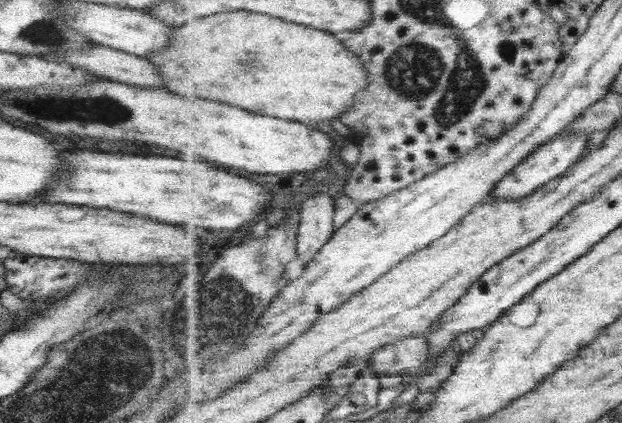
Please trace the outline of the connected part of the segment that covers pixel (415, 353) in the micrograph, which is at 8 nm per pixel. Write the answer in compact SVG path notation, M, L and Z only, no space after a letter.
M424 334L404 337L384 345L373 355L371 364L373 374L379 376L404 376L410 370L429 362L430 343Z

